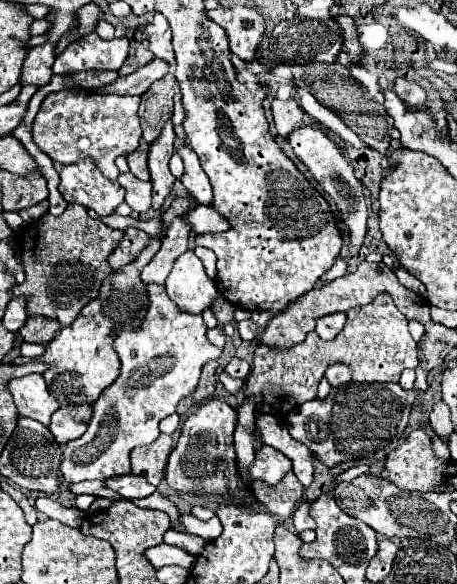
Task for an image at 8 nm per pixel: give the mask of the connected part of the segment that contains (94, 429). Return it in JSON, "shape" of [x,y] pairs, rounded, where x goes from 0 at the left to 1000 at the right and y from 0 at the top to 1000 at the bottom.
{"shape":[[[328,486],[328,490],[324,490],[324,514],[328,514],[328,521],[324,521],[324,531],[319,531],[315,545],[306,548],[302,565],[271,565],[271,562],[267,562],[267,565],[258,565],[254,575],[249,575],[249,599],[254,599],[254,606],[258,606],[258,613],[263,613],[263,640],[258,640],[254,654],[245,654],[245,661],[236,661],[236,668],[228,668],[228,675],[219,675],[219,682],[201,692],[201,716],[197,716],[197,723],[193,723],[193,736],[188,736],[175,750],[153,753],[153,757],[144,760],[144,767],[140,767],[140,788],[136,788],[136,795],[131,795],[131,805],[136,805],[140,818],[144,818],[149,825],[158,825],[158,829],[162,829],[162,825],[179,825],[179,822],[228,822],[228,818],[241,818],[241,815],[280,812],[280,808],[284,808],[284,771],[298,767],[298,764],[319,764],[319,760],[328,760],[333,753],[346,750],[346,743],[350,743],[350,736],[346,736],[350,716],[372,712],[372,709],[385,705],[389,688],[394,688],[398,682],[407,682],[407,678],[416,678],[416,675],[429,668],[433,651],[438,651],[438,634],[442,634],[442,627],[446,627],[455,616],[468,616],[468,613],[477,613],[477,610],[486,606],[481,596],[464,592],[464,589],[451,582],[451,575],[446,575],[446,572],[451,572],[451,555],[442,551],[442,541],[420,541],[420,538],[398,534],[398,531],[368,510],[359,490]]]}

